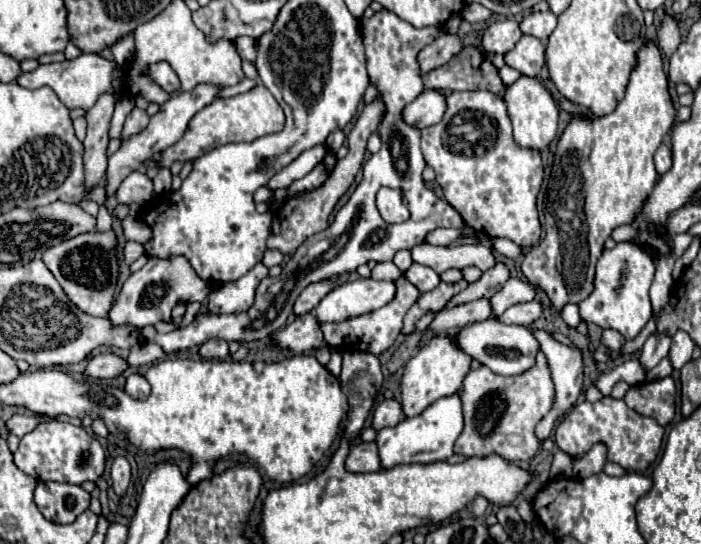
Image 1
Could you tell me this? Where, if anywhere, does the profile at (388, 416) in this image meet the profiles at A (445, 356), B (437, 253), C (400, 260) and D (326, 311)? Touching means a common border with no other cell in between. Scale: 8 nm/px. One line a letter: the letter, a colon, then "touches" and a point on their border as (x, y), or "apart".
A: touches (401, 406)
B: apart
C: apart
D: apart

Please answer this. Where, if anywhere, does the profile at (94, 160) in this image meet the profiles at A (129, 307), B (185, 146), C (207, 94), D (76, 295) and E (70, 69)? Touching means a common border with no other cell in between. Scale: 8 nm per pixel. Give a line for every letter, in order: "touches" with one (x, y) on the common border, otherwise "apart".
A: apart
B: apart
C: touches (105, 169)
D: apart
E: touches (97, 99)

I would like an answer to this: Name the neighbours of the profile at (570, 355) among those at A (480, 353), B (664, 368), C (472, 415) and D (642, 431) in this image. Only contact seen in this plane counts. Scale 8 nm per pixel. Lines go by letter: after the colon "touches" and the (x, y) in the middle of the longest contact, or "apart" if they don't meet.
A: touches (537, 339)
B: apart
C: touches (554, 394)
D: touches (561, 418)

